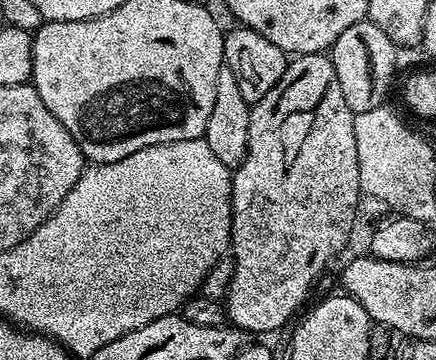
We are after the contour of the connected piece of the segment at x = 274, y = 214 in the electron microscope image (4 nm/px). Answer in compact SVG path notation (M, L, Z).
M327 53L302 54L293 57L288 67L282 72L282 80L262 96L251 107L250 128L248 129L248 151L240 166L235 167L232 176L232 240L230 254L234 260L234 276L230 280L226 295L228 322L237 330L249 335L268 334L271 330L280 330L288 321L297 317L296 309L308 298L316 277L328 266L328 261L343 248L352 234L352 225L356 222L356 209L362 201L358 176L358 153L354 140L353 112L342 96L342 84L338 84L338 72L334 72L334 64Z

